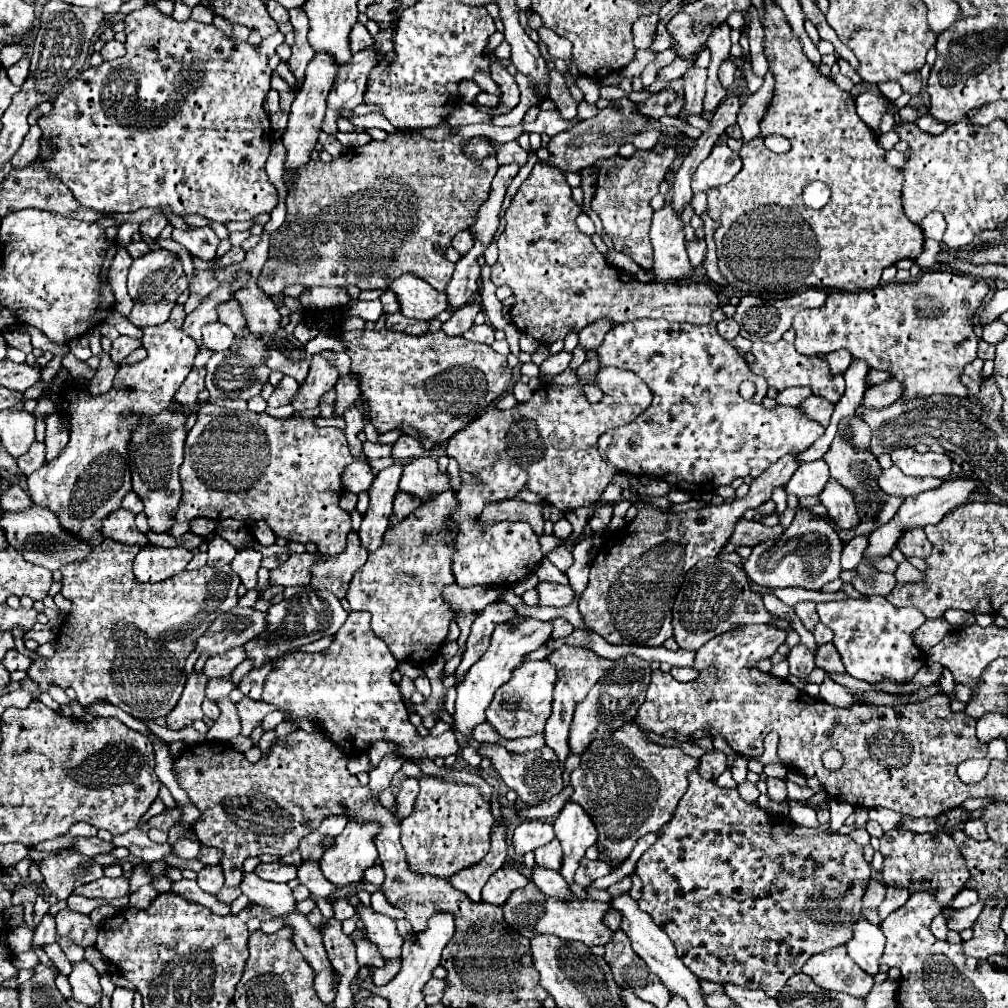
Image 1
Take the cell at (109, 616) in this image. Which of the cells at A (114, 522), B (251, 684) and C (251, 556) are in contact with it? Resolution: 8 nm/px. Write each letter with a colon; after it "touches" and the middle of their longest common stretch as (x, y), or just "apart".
A: touches (123, 542)
B: apart
C: touches (235, 573)

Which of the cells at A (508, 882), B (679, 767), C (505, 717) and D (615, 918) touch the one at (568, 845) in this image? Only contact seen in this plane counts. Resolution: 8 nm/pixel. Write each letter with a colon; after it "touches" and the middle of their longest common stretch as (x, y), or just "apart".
A: apart
B: touches (589, 817)
C: apart
D: apart

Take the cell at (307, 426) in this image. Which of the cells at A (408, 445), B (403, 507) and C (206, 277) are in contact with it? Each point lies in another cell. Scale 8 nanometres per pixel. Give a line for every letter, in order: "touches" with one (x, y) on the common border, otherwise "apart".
A: apart
B: apart
C: apart

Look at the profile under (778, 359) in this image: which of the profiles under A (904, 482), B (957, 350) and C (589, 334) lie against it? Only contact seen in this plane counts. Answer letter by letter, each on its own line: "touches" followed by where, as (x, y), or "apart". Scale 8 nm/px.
A: apart
B: touches (802, 353)
C: apart

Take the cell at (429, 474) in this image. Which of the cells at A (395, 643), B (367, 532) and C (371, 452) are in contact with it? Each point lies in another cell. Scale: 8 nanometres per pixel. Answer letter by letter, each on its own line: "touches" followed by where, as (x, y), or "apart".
A: touches (436, 497)
B: touches (400, 477)
C: apart

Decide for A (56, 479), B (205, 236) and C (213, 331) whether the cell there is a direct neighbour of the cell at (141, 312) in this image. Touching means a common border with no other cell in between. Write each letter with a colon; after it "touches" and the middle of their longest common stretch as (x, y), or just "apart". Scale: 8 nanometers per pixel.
A: touches (164, 321)
B: apart
C: apart

